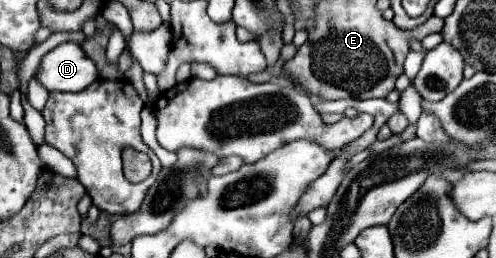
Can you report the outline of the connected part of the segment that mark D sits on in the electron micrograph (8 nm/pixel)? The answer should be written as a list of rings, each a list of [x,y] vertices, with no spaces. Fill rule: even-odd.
[[[63,42],[43,56],[37,78],[47,90],[81,92],[95,82],[99,74],[95,62],[77,42]]]

